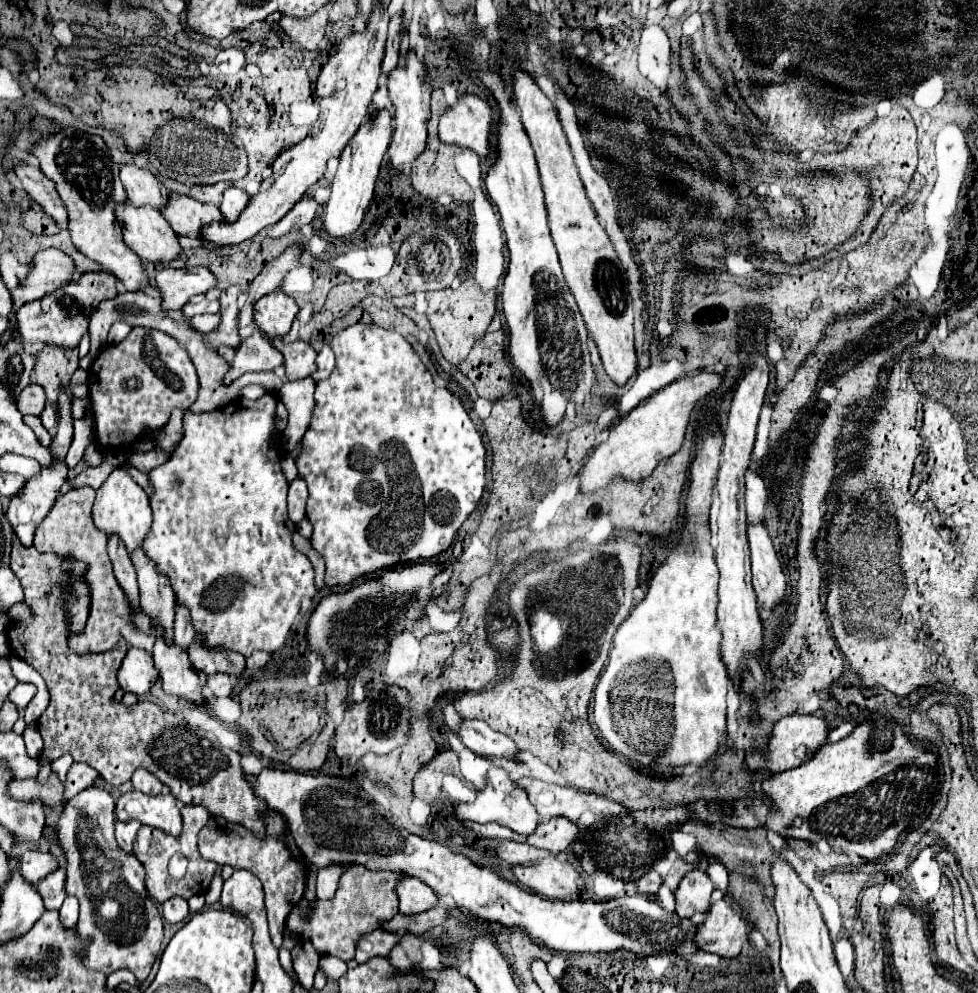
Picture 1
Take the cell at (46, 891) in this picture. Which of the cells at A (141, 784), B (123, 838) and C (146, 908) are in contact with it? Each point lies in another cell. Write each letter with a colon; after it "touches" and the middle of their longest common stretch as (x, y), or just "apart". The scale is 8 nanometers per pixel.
A: apart
B: apart
C: touches (65, 882)

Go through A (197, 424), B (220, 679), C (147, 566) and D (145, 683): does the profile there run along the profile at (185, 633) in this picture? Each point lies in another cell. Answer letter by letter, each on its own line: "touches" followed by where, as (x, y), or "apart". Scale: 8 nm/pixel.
A: touches (190, 615)
B: apart
C: touches (173, 621)
D: apart

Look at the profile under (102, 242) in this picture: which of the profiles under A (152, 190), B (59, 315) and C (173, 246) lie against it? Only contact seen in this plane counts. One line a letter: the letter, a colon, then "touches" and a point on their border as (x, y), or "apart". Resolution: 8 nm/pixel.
A: touches (122, 184)
B: touches (113, 276)
C: touches (122, 233)

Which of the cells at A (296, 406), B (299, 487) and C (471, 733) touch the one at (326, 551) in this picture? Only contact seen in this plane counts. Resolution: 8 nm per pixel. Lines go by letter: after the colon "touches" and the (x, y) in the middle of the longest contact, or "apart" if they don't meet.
A: touches (311, 411)
B: touches (307, 494)
C: apart

